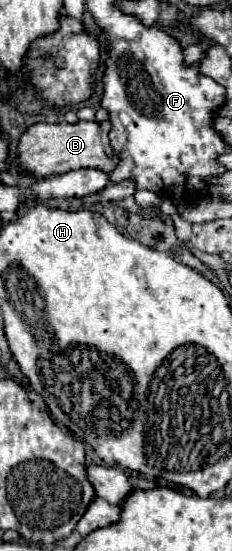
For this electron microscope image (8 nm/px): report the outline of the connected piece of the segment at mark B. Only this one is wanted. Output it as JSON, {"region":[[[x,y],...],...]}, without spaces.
{"region":[[[79,121],[75,125],[69,123],[35,123],[31,125],[19,141],[19,161],[21,167],[33,173],[35,177],[59,175],[83,167],[103,169],[111,173],[119,165],[119,153],[109,143],[111,121]]]}

